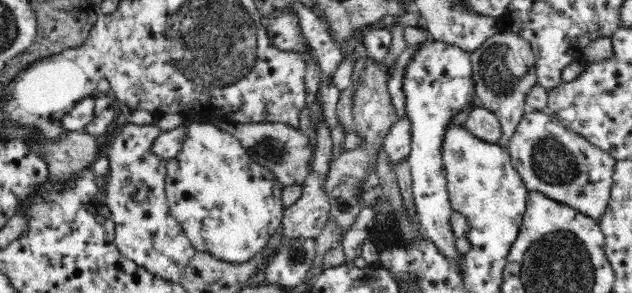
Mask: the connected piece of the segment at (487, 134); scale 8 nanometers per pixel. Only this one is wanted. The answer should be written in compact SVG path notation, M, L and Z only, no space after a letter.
M481 105L472 108L464 127L474 137L490 144L500 145L503 135L500 121L491 110L485 109Z

